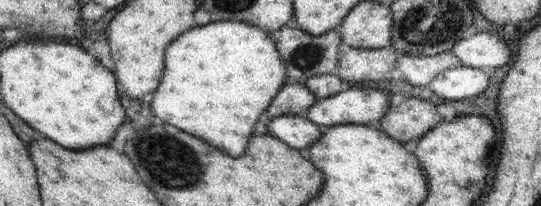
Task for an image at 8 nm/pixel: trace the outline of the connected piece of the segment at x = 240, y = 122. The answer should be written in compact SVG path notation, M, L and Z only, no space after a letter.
M241 21L190 28L166 46L164 76L150 102L154 116L230 156L242 156L254 124L288 76L274 44L270 32Z

